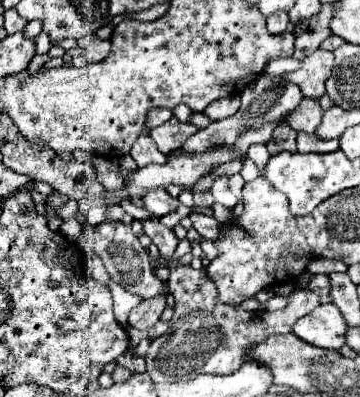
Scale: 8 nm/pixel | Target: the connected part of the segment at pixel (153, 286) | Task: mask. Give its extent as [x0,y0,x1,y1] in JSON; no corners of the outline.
[93,220,171,298]

